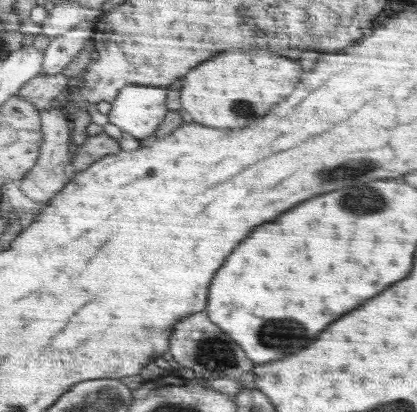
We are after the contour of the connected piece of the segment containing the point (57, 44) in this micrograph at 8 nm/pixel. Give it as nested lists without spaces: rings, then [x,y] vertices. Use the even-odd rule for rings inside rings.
[[[82,23],[72,30],[68,30],[64,35],[50,39],[50,44],[44,50],[44,74],[60,74],[78,56],[91,34],[90,28],[92,28],[93,23]]]

